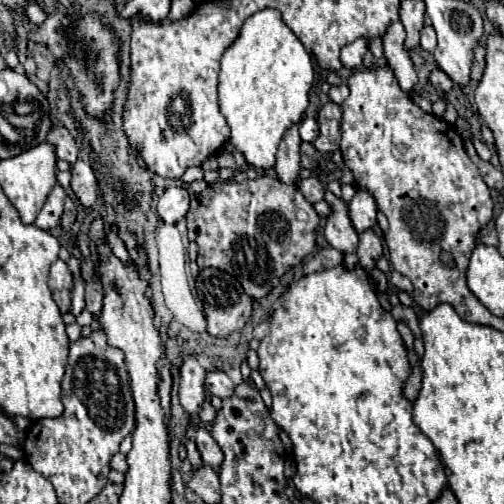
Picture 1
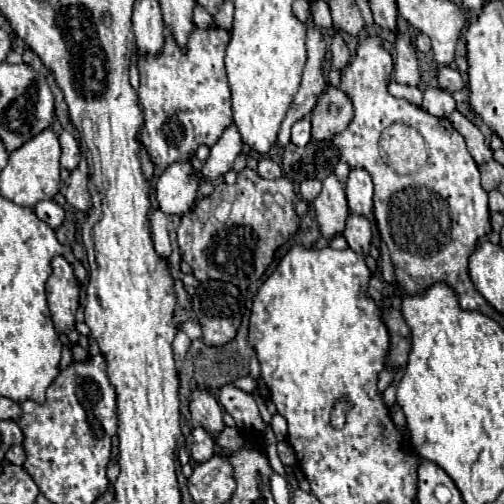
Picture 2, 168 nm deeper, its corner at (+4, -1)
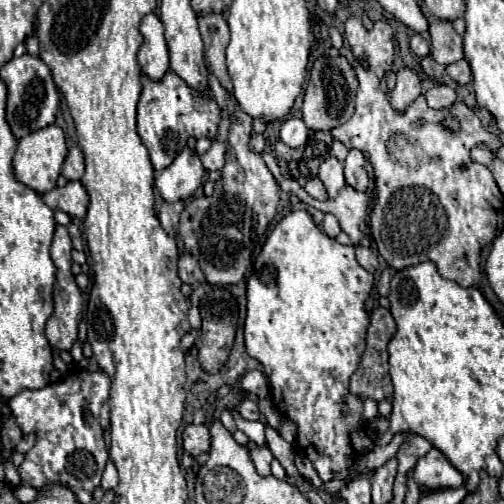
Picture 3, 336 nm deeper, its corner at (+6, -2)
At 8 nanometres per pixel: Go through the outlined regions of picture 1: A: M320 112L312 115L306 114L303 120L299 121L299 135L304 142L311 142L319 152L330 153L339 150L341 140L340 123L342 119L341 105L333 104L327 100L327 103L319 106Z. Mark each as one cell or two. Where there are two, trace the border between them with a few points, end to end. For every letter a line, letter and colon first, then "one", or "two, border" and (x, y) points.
A: two, border (315, 115), (318, 135), (313, 142)

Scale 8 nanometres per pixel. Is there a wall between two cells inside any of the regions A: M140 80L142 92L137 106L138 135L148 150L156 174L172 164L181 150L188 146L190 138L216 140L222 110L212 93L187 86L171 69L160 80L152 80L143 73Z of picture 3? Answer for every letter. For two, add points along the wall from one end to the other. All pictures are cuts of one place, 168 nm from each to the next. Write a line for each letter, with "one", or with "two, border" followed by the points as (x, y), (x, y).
A: one

